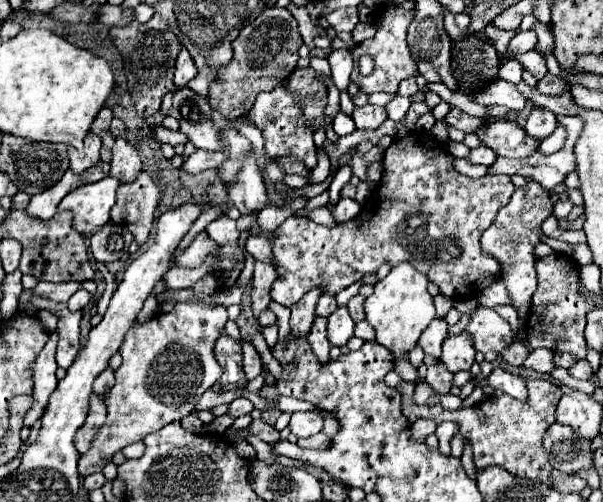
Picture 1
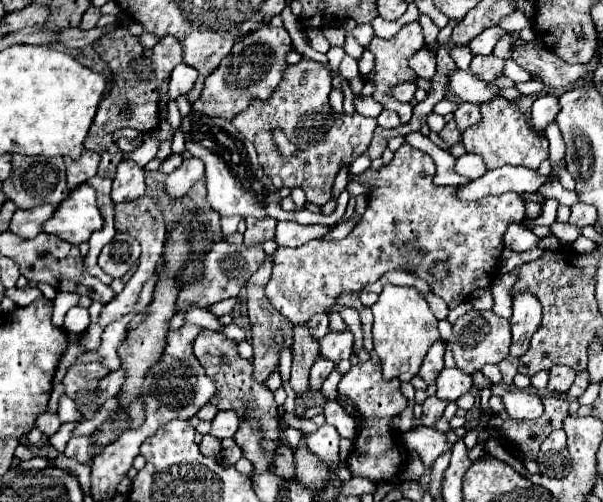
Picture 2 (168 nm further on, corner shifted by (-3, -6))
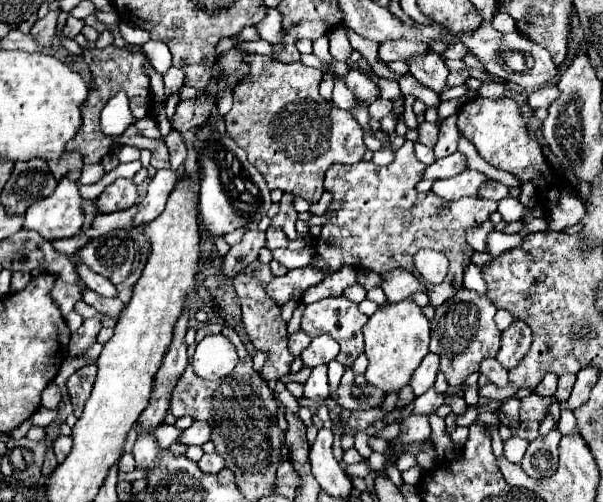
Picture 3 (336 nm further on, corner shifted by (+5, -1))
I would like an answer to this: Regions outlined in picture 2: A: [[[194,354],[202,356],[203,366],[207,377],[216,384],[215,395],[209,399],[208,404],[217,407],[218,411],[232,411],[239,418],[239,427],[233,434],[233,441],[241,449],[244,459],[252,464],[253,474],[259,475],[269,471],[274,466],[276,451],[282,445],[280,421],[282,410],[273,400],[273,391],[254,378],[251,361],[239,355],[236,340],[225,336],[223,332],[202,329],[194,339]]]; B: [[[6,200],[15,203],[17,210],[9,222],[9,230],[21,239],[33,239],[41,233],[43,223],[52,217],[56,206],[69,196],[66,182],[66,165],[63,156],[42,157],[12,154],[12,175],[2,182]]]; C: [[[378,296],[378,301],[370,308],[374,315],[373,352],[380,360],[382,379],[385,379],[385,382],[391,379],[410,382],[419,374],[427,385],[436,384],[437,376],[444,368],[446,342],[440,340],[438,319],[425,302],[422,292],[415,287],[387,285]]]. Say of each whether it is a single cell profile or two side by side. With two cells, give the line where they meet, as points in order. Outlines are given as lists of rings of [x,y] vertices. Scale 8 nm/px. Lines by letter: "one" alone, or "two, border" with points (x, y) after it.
A: one
B: two, border (55, 206), (45, 203), (27, 209), (17, 208)
C: two, border (439, 340), (424, 355), (418, 373)

